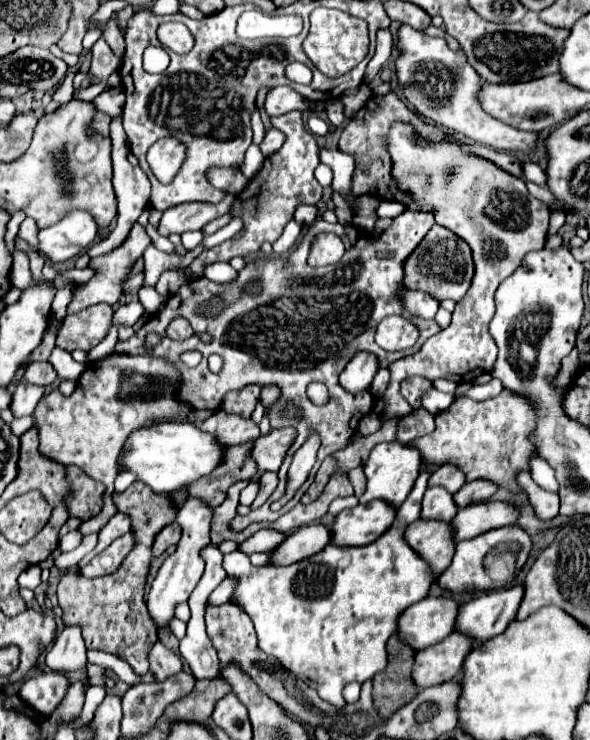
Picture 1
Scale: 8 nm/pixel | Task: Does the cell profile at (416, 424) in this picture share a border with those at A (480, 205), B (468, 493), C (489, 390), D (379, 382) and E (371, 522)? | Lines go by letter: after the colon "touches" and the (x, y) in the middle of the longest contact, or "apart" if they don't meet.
A: touches (408, 414)
B: apart
C: apart
D: apart
E: apart

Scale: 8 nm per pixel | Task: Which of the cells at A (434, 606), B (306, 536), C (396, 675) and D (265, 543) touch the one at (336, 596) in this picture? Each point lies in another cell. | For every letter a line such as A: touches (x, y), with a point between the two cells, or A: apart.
A: touches (405, 609)
B: touches (300, 560)
C: touches (387, 656)
D: touches (242, 554)

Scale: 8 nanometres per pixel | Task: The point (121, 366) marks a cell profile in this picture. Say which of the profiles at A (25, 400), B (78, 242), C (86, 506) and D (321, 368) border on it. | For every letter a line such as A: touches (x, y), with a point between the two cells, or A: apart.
A: touches (37, 401)
B: apart
C: touches (94, 479)
D: touches (169, 362)

